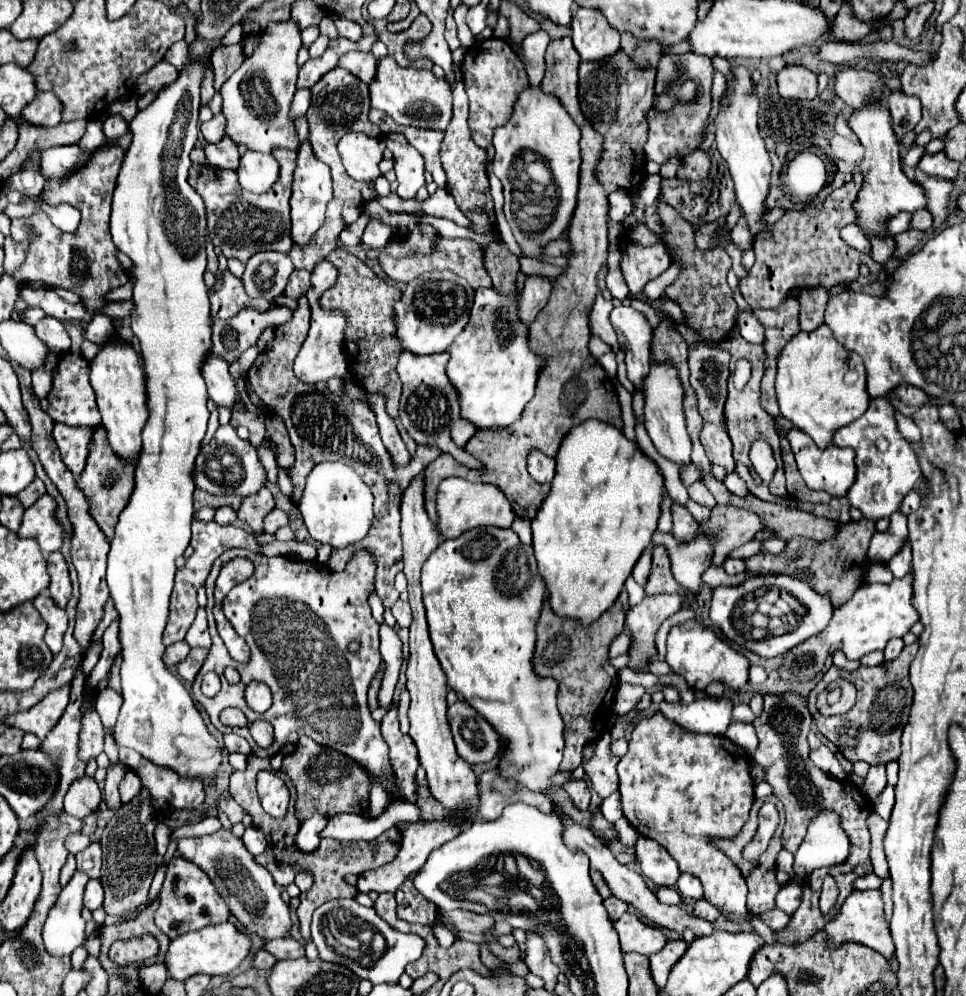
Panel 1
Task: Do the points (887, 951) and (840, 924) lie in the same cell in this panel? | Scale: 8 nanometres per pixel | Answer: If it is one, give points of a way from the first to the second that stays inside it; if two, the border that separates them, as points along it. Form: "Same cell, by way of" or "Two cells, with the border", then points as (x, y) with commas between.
Same cell, by way of (851, 919)

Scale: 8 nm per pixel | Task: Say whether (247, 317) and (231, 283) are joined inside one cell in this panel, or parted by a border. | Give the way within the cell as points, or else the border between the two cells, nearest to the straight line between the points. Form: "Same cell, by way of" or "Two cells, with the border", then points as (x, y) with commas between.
Two cells, with the border (212, 318), (230, 319), (239, 313), (243, 307), (253, 307), (260, 311), (260, 313), (265, 313), (273, 305)

